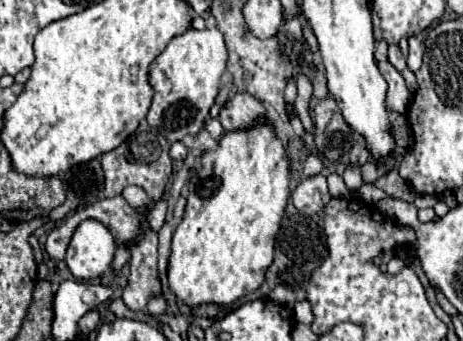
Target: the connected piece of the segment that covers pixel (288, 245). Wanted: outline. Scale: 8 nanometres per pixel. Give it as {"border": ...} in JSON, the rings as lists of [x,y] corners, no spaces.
{"border":[[[289,206],[287,214],[281,222],[281,230],[277,234],[277,240],[275,240],[275,260],[265,274],[263,286],[257,292],[253,292],[251,298],[265,298],[279,284],[283,284],[295,292],[301,290],[309,282],[313,270],[319,268],[325,258],[327,258],[327,240],[325,240],[321,218],[317,214],[315,216],[301,214],[293,206]]]}

